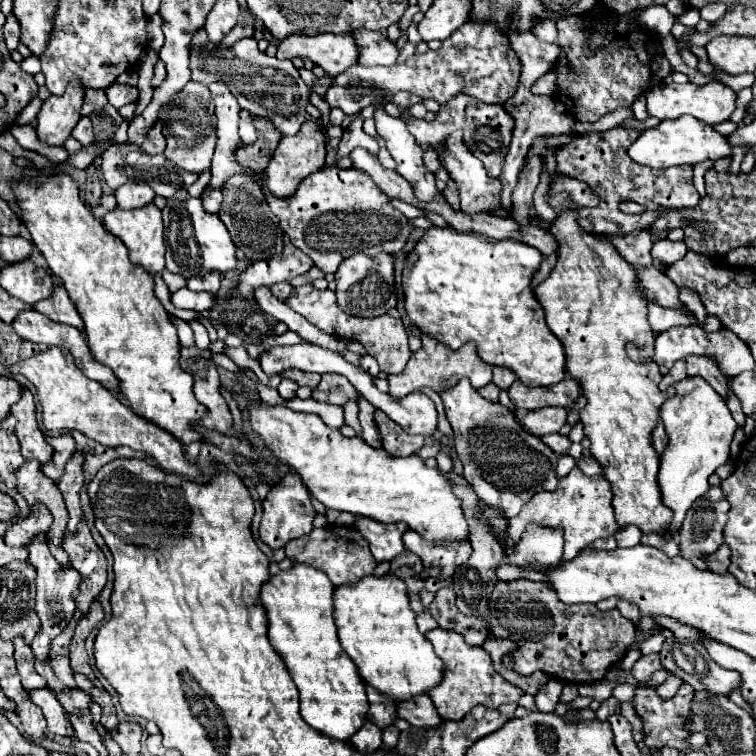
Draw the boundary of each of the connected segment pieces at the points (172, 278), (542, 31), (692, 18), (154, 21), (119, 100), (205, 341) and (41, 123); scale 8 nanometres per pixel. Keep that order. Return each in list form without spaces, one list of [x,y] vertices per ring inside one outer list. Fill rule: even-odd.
[[[164,269],[162,272],[162,278],[166,282],[170,293],[174,293],[182,287],[186,286],[186,279],[179,274],[174,274]]]
[[[538,20],[538,24],[532,28],[534,34],[540,38],[541,41],[547,43],[555,43],[558,37],[556,23],[553,20]]]
[[[686,8],[686,12],[684,14],[680,14],[678,18],[676,18],[680,24],[684,24],[684,26],[696,26],[698,24],[698,20],[700,20],[700,12],[698,10],[694,10],[694,8]]]
[[[156,14],[149,17],[147,24],[148,45],[157,52],[164,44],[164,34],[161,25],[162,18],[160,15]]]
[[[112,84],[106,90],[106,96],[108,96],[108,102],[112,102],[116,108],[120,108],[120,106],[136,102],[138,90],[136,90],[136,86],[128,86],[128,84]]]
[[[191,320],[189,324],[194,332],[196,346],[199,348],[208,348],[211,341],[206,328],[198,320]]]
[[[70,82],[62,96],[50,96],[38,114],[38,138],[42,142],[62,146],[82,116],[82,102],[84,88],[80,82]]]

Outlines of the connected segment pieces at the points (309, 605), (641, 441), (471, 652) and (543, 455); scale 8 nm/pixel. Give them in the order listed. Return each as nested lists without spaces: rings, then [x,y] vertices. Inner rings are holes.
[[[300,564],[300,568],[272,576],[262,588],[262,602],[268,610],[268,638],[284,656],[288,672],[300,690],[300,716],[316,732],[348,742],[366,720],[368,698],[366,686],[336,634],[334,584],[324,572]]]
[[[564,210],[552,222],[550,234],[554,234],[560,240],[558,264],[548,276],[548,280],[544,280],[534,288],[536,300],[542,304],[546,312],[548,328],[564,346],[568,376],[580,382],[582,394],[588,400],[586,406],[580,410],[580,422],[584,426],[584,436],[590,440],[590,452],[602,466],[604,478],[612,486],[614,494],[612,506],[616,512],[616,522],[620,526],[634,524],[646,534],[648,532],[662,534],[666,532],[672,520],[672,510],[664,508],[660,500],[660,490],[656,482],[660,458],[652,448],[652,428],[656,428],[656,422],[660,418],[658,416],[660,406],[674,394],[674,390],[660,392],[658,384],[662,380],[662,374],[656,362],[652,360],[634,362],[626,352],[626,346],[634,344],[640,350],[642,358],[654,356],[654,344],[652,344],[654,332],[646,318],[646,302],[642,300],[642,294],[636,292],[634,270],[608,240],[594,238],[588,232],[584,232],[578,226],[576,216],[578,216],[576,210]]]
[[[436,628],[426,634],[426,638],[432,642],[434,652],[444,660],[444,680],[440,686],[432,688],[428,696],[436,704],[436,710],[444,720],[462,720],[474,706],[482,704],[486,708],[498,708],[500,704],[518,702],[524,696],[524,690],[518,686],[508,684],[492,666],[490,654],[482,646],[468,646],[460,634],[454,634],[450,630]]]
[[[460,380],[456,386],[440,392],[440,398],[456,436],[456,452],[464,464],[464,478],[484,504],[504,508],[506,516],[512,518],[522,507],[516,496],[528,500],[536,492],[556,488],[558,476],[554,470],[558,456],[540,438],[528,434],[502,404],[484,400],[468,380]]]

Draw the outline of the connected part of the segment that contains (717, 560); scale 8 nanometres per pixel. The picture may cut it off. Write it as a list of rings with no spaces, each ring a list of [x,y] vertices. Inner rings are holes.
[[[722,544],[716,554],[708,556],[708,568],[712,572],[728,572],[728,566],[730,566],[730,548],[728,544]]]

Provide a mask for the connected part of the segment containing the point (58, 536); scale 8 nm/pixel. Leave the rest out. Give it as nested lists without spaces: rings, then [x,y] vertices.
[[[30,460],[30,462],[24,462],[16,470],[16,490],[28,500],[28,504],[34,504],[36,500],[40,500],[52,512],[54,520],[48,530],[48,546],[50,546],[52,556],[60,564],[68,564],[68,554],[62,550],[62,538],[64,538],[64,530],[66,530],[66,522],[68,522],[68,510],[64,506],[64,498],[56,486],[56,482],[52,482],[50,478],[44,476],[38,460]]]

